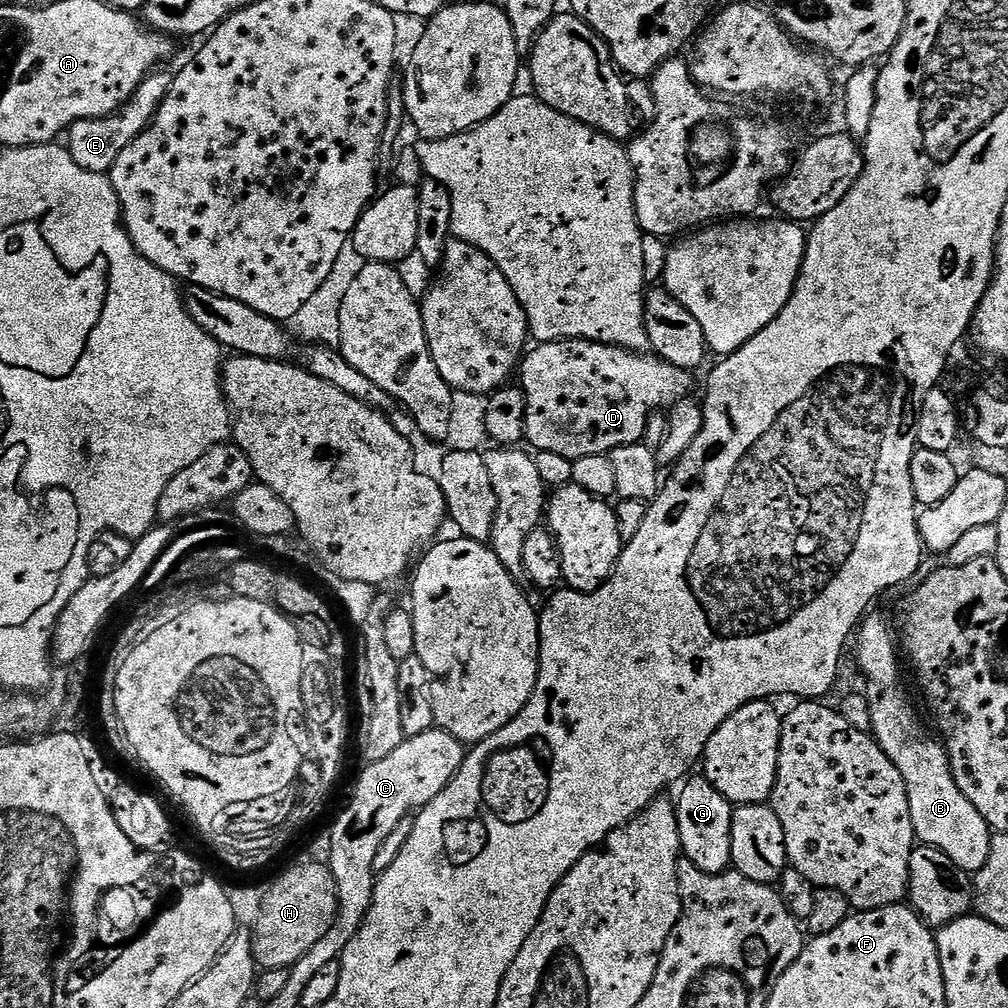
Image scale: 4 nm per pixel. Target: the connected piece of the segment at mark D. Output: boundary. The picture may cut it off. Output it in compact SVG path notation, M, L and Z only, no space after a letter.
M555 340L549 344L536 344L533 349L533 352L531 349L527 353L526 359L522 364L522 373L524 372L522 391L528 401L524 435L527 443L532 443L537 453L550 451L553 454L560 454L563 458L573 461L578 458L586 458L590 454L602 454L606 456L611 454L615 448L621 448L627 444L641 443L645 432L650 427L650 421L653 419L653 417L651 418L652 408L672 408L679 400L686 399L688 391L692 388L692 378L694 378L692 372L682 370L678 366L672 366L652 354L630 352L626 348L615 348L609 344L599 344L598 342L590 342L589 340Z

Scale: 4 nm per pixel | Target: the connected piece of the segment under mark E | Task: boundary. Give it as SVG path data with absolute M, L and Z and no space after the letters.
M157 70L145 78L142 86L128 102L111 116L79 120L70 125L66 133L66 147L70 158L74 158L74 162L78 162L78 166L82 166L82 170L111 173L122 150L126 150L126 146L130 146L130 142L134 142L134 138L138 138L152 125L162 102L166 102L166 98L170 94L173 73L164 71Z

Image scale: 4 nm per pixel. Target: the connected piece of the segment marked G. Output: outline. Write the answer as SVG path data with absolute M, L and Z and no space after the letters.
M692 774L679 785L680 797L675 797L676 817L678 818L678 834L683 859L694 862L698 870L706 874L718 874L732 868L732 814L734 805L728 801L713 784L702 774Z

